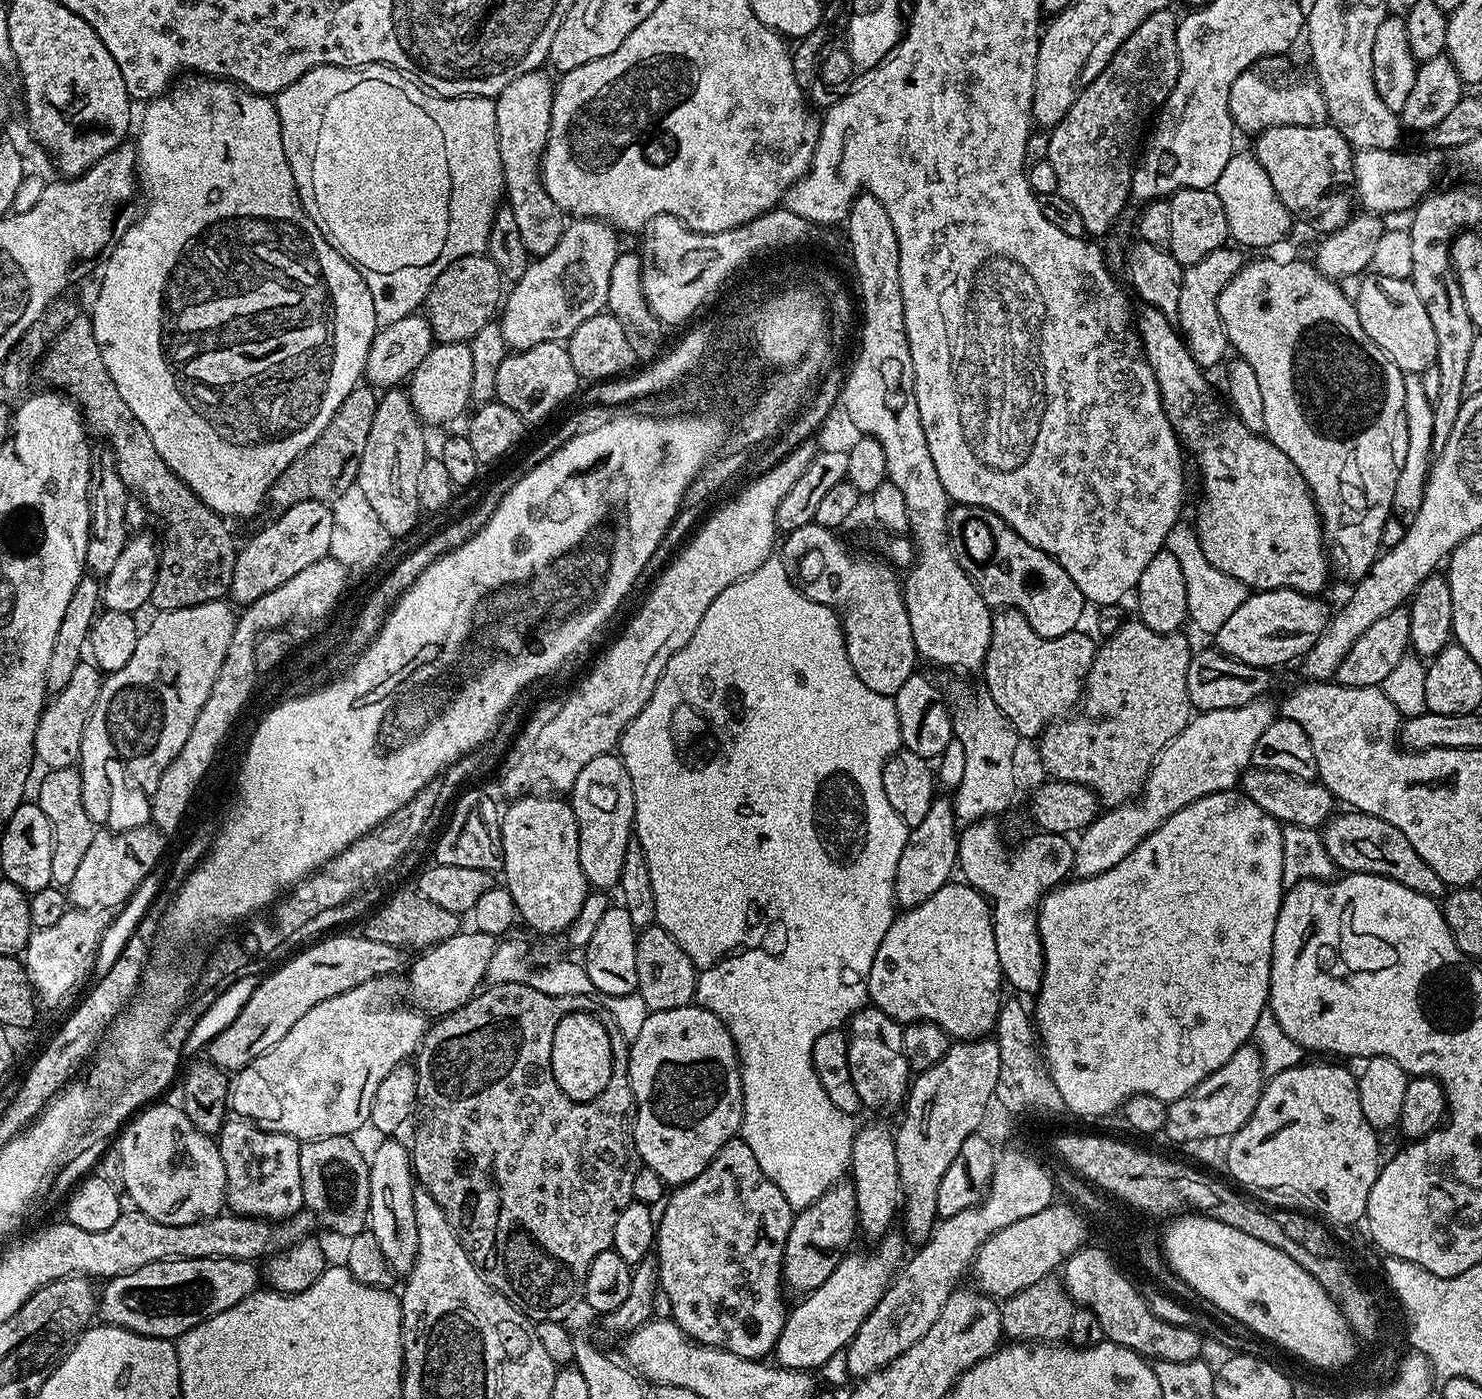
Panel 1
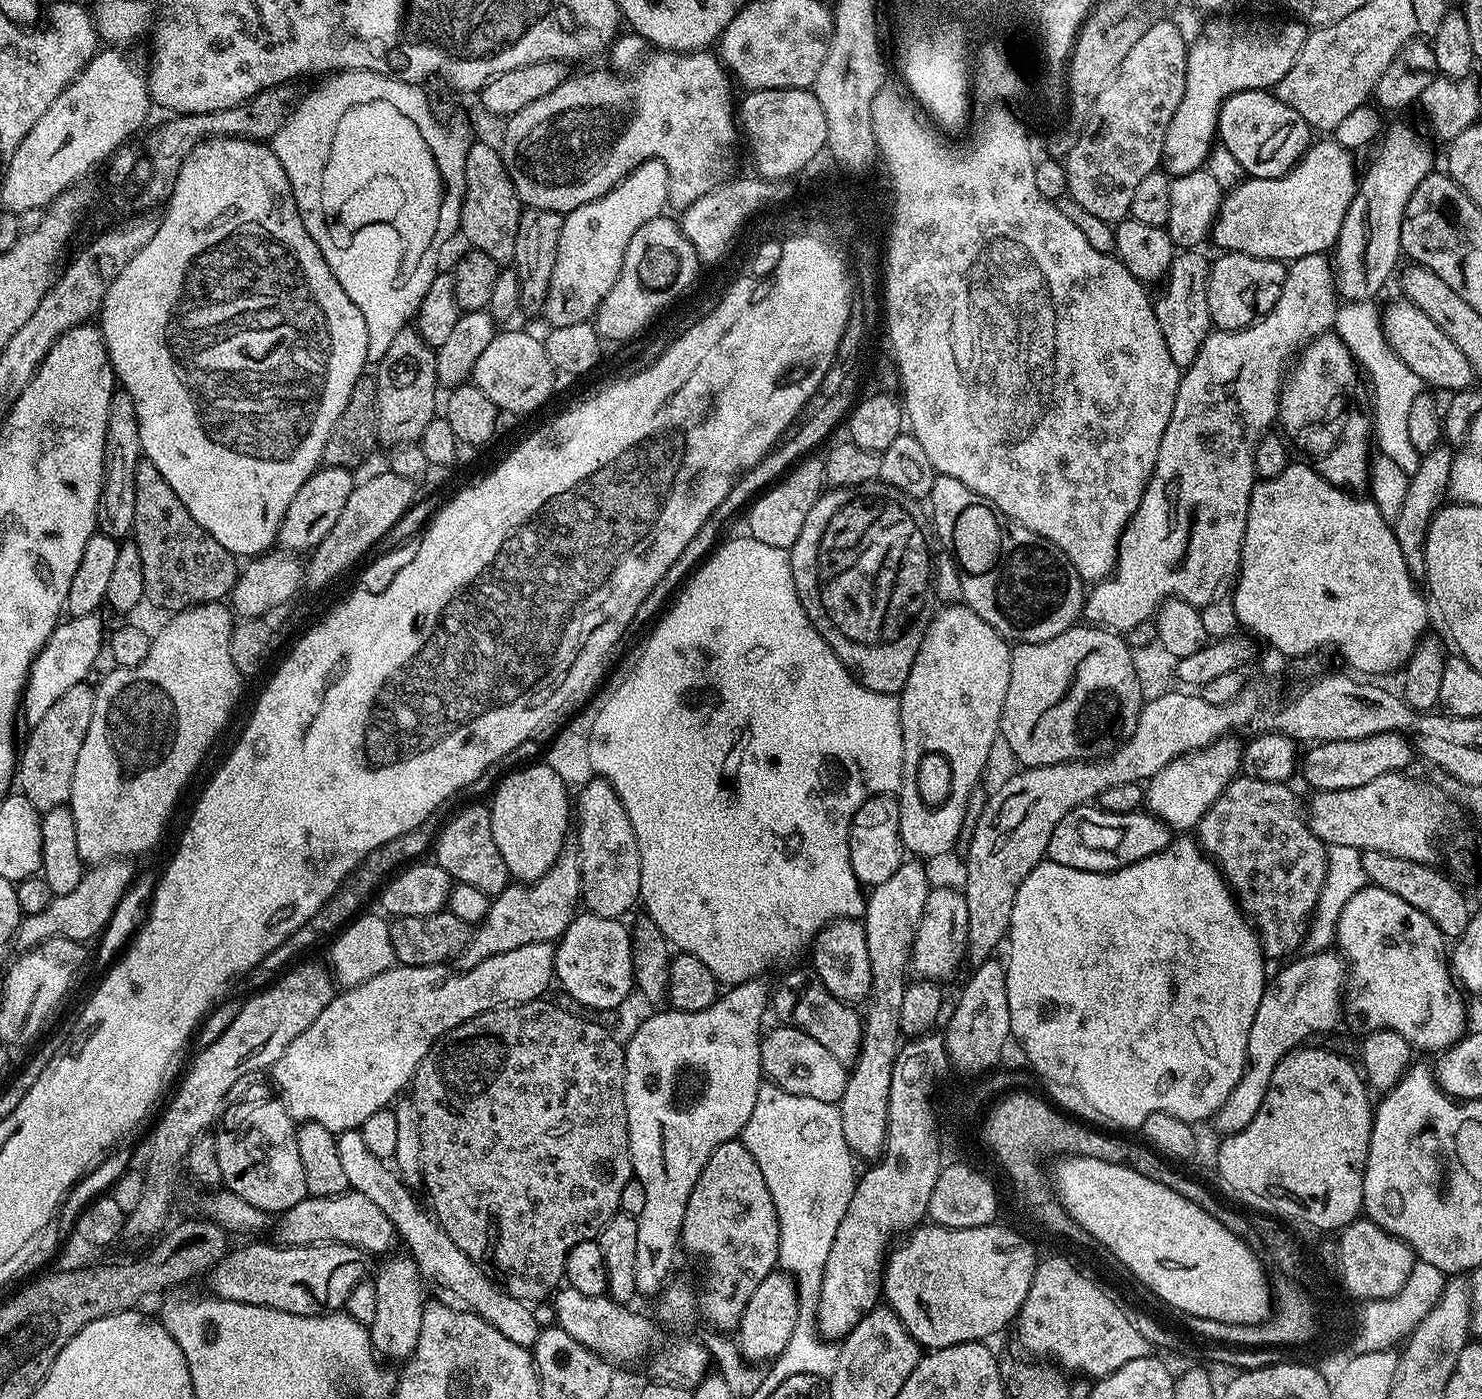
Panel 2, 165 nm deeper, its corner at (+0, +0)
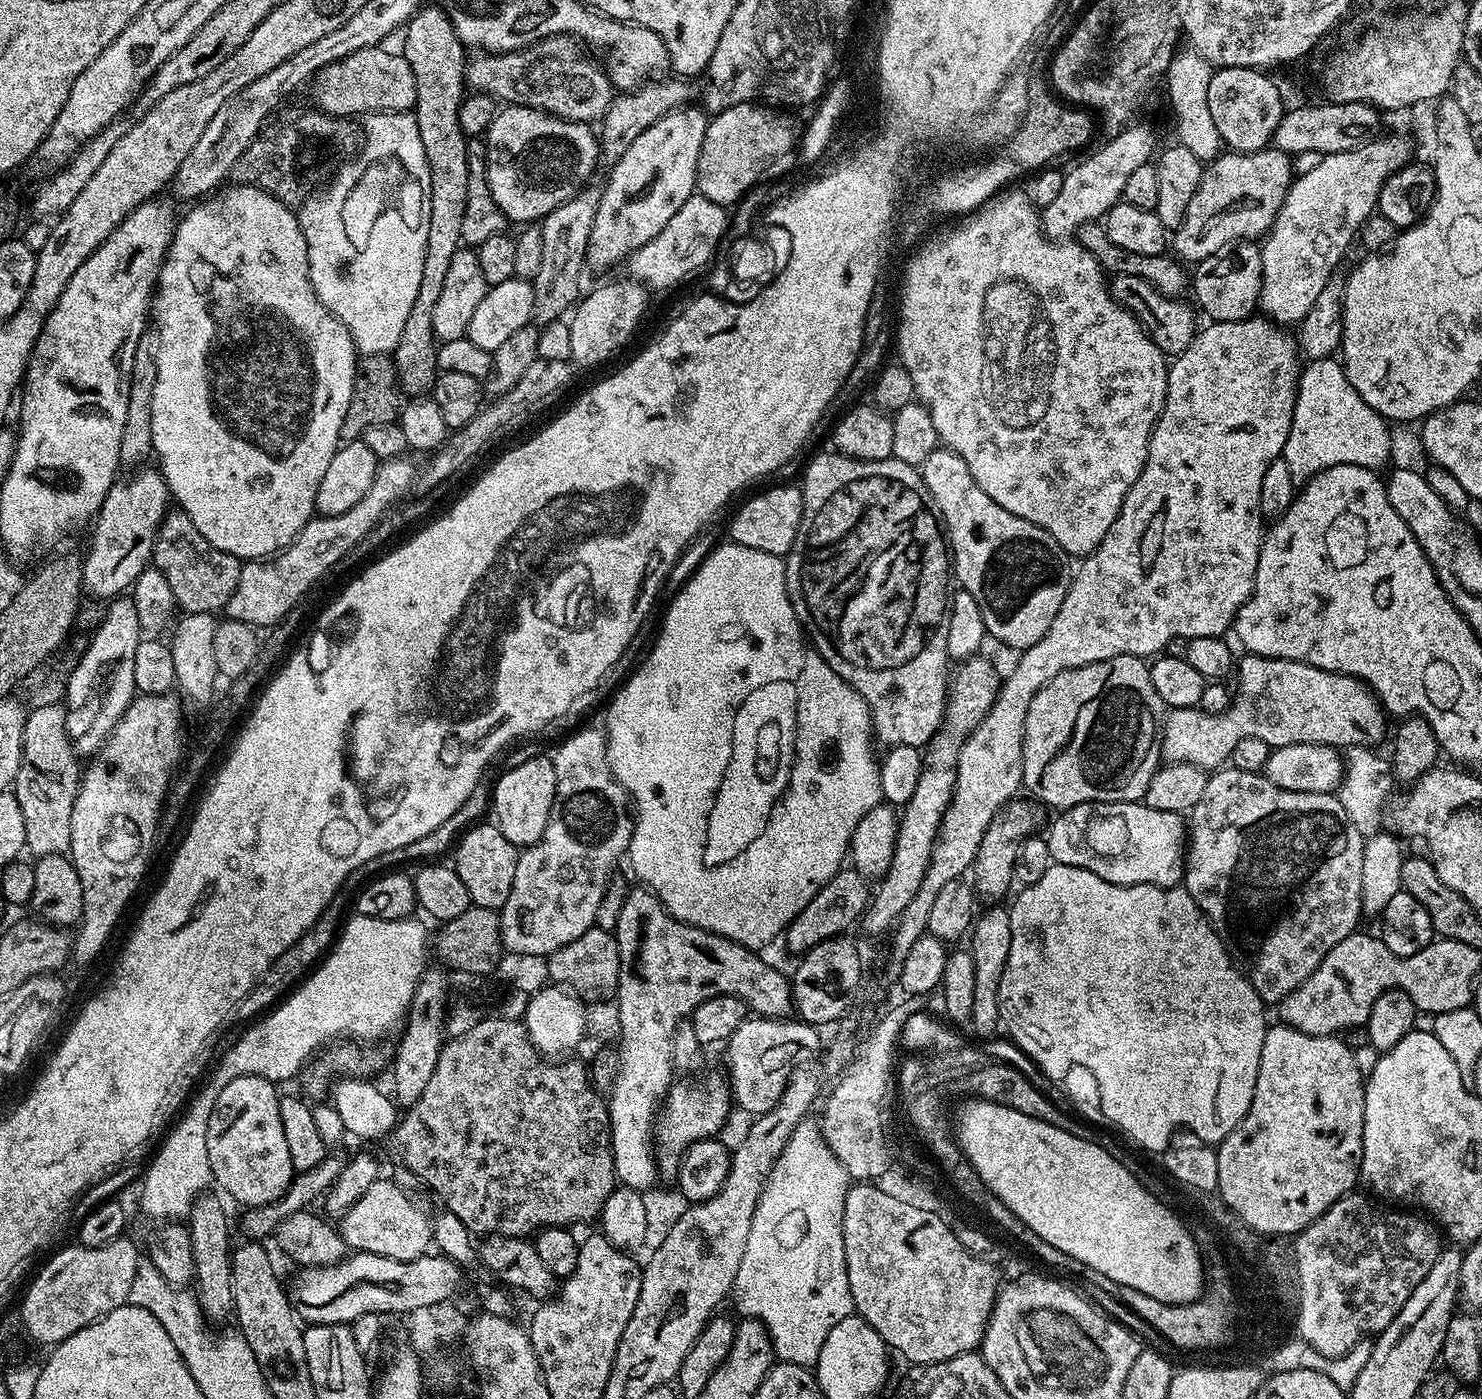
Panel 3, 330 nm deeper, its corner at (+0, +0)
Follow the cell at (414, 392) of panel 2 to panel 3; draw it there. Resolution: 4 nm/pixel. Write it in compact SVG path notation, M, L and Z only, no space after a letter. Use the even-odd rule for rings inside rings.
M439 6L421 7L419 12L412 15L402 35L404 35L402 55L406 58L406 62L410 62L410 70L414 70L414 86L416 87L414 115L418 126L418 138L422 138L422 150L426 150L426 162L430 166L430 230L426 233L426 258L422 266L422 286L418 286L418 298L414 298L414 306L410 306L410 315L406 317L406 326L402 326L402 338L398 338L394 359L396 378L401 389L409 397L420 398L431 393L438 375L436 367L438 341L432 321L434 302L438 302L438 294L442 294L442 282L446 282L446 273L450 270L450 262L454 254L462 247L462 217L466 211L469 142L469 137L465 136L460 125L460 104L466 95L466 55L464 56L466 45L458 38L448 13Z

